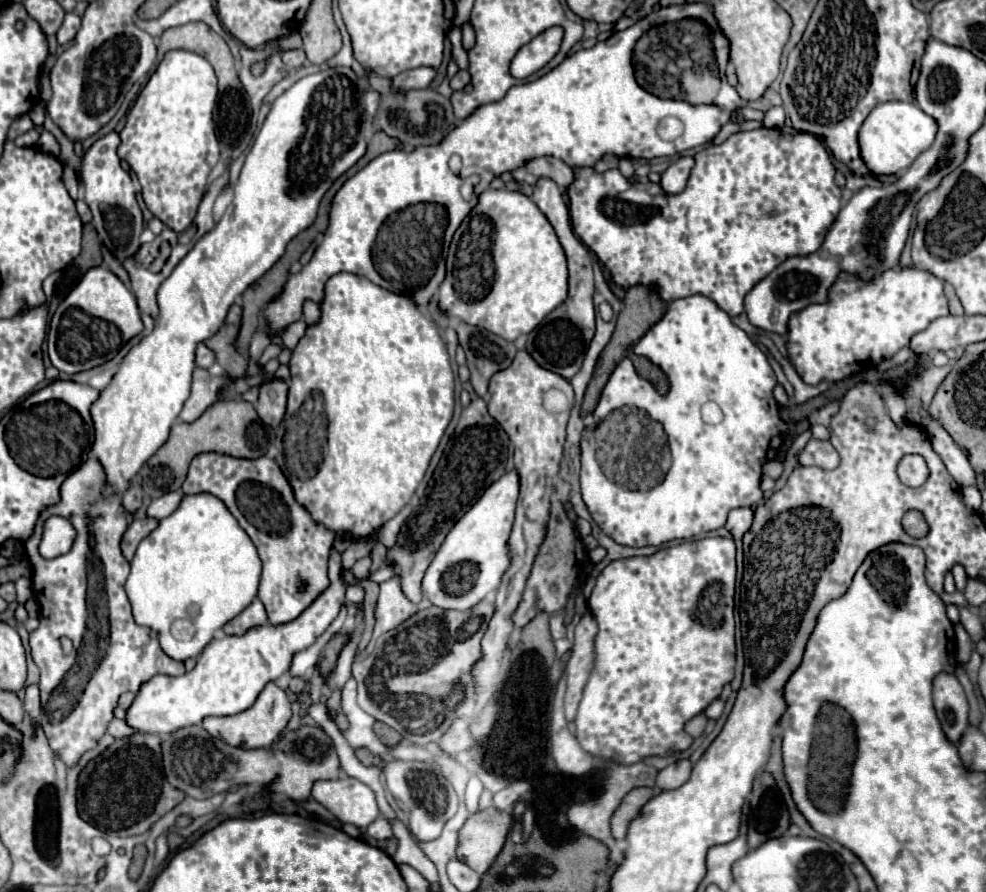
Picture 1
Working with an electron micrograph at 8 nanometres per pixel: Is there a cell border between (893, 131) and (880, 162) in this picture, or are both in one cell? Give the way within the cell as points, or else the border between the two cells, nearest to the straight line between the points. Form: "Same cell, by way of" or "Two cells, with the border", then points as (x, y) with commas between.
Same cell, by way of (888, 149)

